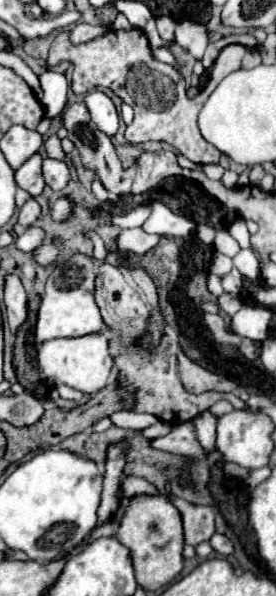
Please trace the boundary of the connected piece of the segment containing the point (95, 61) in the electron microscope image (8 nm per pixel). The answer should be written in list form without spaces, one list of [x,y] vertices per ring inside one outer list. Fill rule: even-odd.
[[[141,30],[107,32],[105,36],[79,46],[73,46],[67,40],[67,32],[61,32],[51,44],[45,66],[53,68],[63,60],[75,66],[73,92],[83,94],[95,86],[109,86],[123,102],[133,106],[135,118],[125,130],[125,140],[129,144],[141,144],[147,140],[167,142],[183,156],[187,156],[191,162],[197,164],[219,162],[221,152],[215,146],[211,146],[197,128],[197,114],[207,98],[193,98],[193,100],[187,98],[183,76],[179,76],[179,72],[173,66],[161,64],[151,56],[149,42]]]

